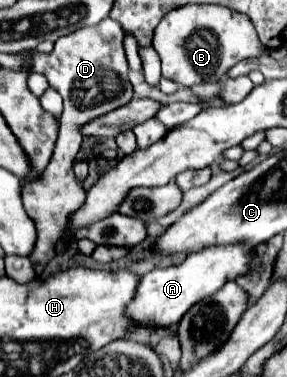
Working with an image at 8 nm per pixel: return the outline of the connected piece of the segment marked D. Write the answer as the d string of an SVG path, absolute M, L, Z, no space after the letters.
M105 19L93 27L83 27L57 39L51 53L33 51L33 71L43 73L49 85L63 97L63 115L59 117L59 137L45 173L23 187L23 207L35 221L37 241L29 255L33 263L47 265L57 253L55 247L69 229L71 215L85 203L85 189L73 175L73 161L81 149L81 127L105 113L111 113L133 99L133 87L127 79L127 59L123 51L123 27Z

